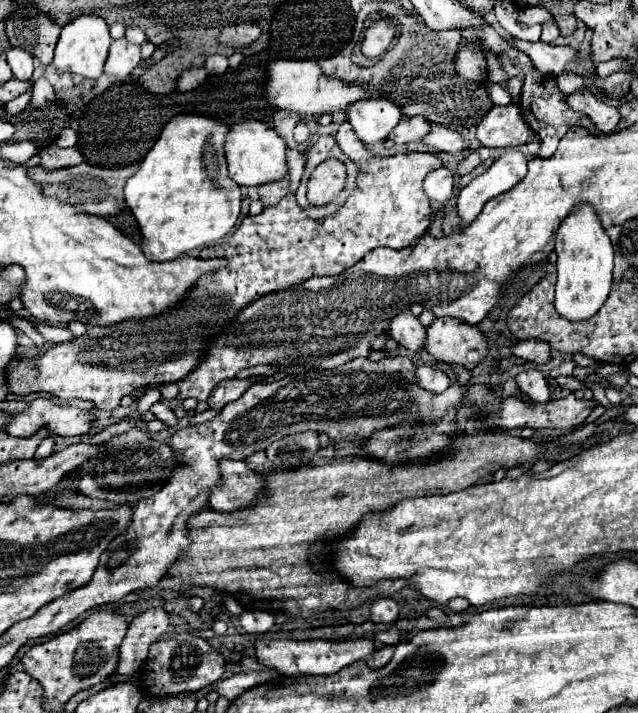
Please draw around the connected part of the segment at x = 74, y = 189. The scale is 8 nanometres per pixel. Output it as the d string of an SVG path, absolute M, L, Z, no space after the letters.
M79 164L79 166L71 166L71 168L61 168L61 170L47 170L45 166L33 166L29 168L29 178L33 178L33 182L39 184L41 192L45 196L57 198L61 202L67 202L83 212L89 212L93 216L115 216L123 210L125 206L125 198L123 198L123 186L127 182L127 178L131 178L137 172L137 168L125 166L125 168L99 168L99 166L91 166L91 164Z

